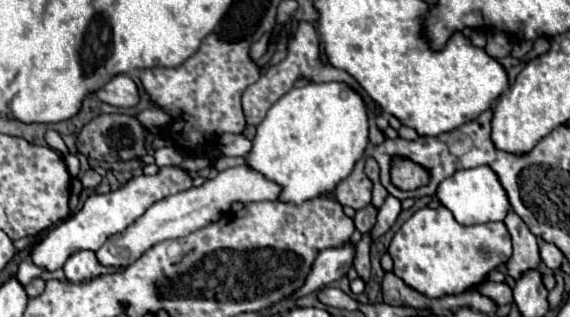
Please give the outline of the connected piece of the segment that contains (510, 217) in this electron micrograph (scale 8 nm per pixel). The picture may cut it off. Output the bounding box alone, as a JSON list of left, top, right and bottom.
[504,209,540,279]

